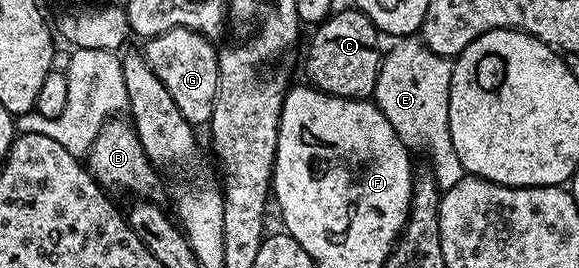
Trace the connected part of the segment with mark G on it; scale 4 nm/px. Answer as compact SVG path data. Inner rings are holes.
M176 27L162 35L154 35L144 46L145 59L151 65L155 77L167 85L167 93L175 97L179 113L183 113L183 117L187 117L187 121L194 125L208 124L215 109L218 48L198 31L186 27Z

